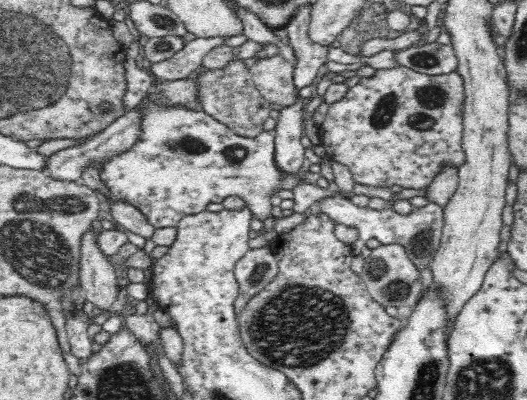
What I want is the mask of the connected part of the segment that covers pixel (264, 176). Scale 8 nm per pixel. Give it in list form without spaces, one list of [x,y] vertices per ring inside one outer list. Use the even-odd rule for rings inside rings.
[[[144,97],[138,105],[142,120],[137,141],[124,152],[103,160],[99,165],[100,178],[109,190],[107,198],[124,202],[145,215],[155,228],[176,227],[181,219],[207,210],[210,203],[222,203],[227,197],[236,196],[244,202],[261,221],[273,218],[271,198],[278,190],[293,190],[299,185],[299,175],[283,174],[275,164],[274,133],[263,129],[253,138],[237,135],[205,110],[191,110],[185,106],[159,106]]]

